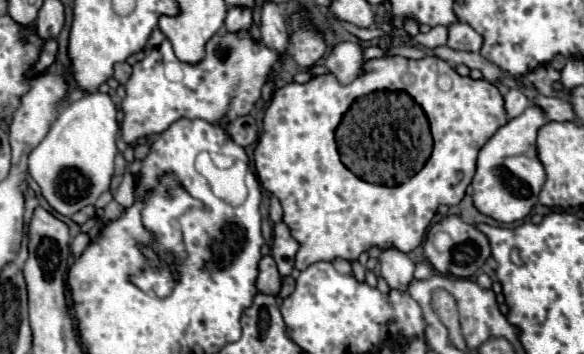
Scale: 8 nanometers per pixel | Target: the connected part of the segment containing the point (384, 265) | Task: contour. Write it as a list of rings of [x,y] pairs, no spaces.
[[[394,246],[380,250],[380,258],[378,260],[380,260],[380,272],[382,272],[384,280],[388,282],[388,286],[406,290],[408,282],[414,278],[412,276],[414,262],[404,252],[400,252]]]

